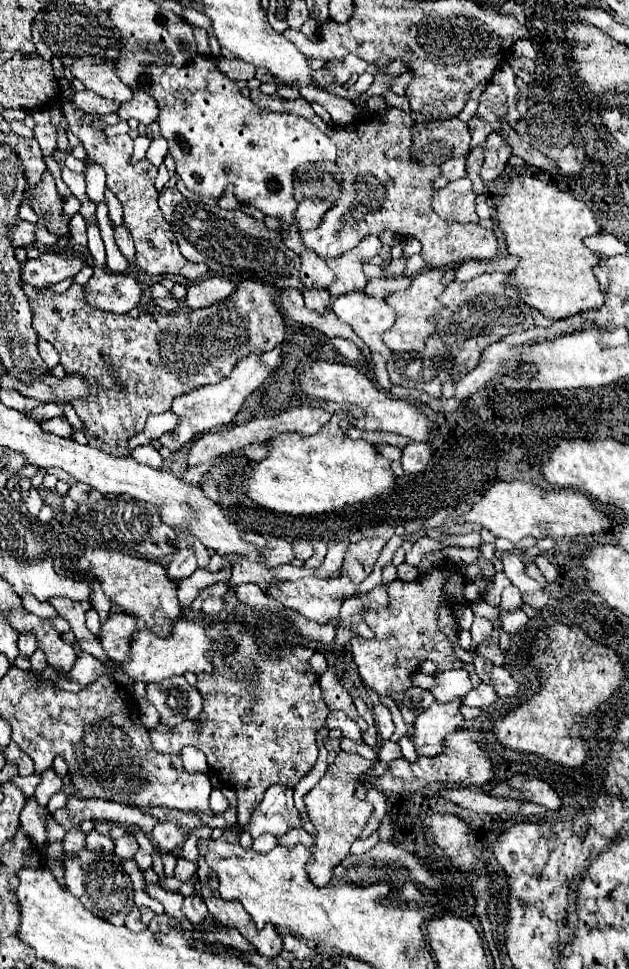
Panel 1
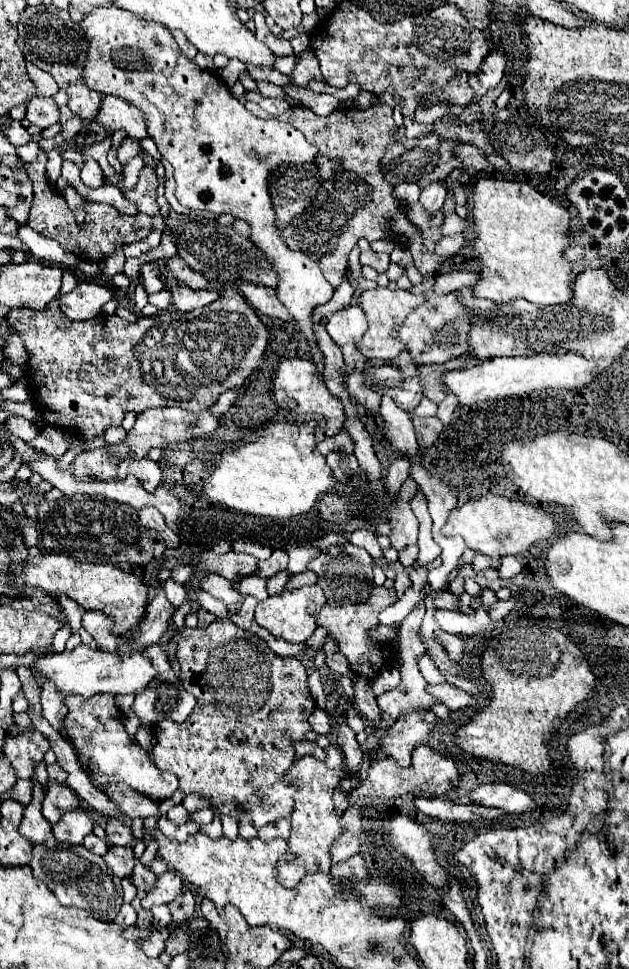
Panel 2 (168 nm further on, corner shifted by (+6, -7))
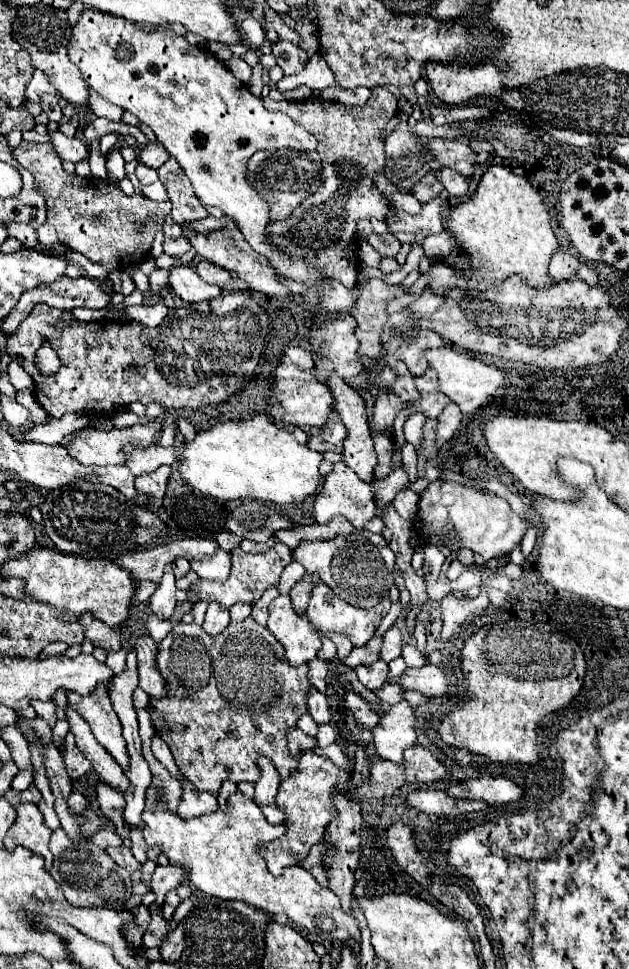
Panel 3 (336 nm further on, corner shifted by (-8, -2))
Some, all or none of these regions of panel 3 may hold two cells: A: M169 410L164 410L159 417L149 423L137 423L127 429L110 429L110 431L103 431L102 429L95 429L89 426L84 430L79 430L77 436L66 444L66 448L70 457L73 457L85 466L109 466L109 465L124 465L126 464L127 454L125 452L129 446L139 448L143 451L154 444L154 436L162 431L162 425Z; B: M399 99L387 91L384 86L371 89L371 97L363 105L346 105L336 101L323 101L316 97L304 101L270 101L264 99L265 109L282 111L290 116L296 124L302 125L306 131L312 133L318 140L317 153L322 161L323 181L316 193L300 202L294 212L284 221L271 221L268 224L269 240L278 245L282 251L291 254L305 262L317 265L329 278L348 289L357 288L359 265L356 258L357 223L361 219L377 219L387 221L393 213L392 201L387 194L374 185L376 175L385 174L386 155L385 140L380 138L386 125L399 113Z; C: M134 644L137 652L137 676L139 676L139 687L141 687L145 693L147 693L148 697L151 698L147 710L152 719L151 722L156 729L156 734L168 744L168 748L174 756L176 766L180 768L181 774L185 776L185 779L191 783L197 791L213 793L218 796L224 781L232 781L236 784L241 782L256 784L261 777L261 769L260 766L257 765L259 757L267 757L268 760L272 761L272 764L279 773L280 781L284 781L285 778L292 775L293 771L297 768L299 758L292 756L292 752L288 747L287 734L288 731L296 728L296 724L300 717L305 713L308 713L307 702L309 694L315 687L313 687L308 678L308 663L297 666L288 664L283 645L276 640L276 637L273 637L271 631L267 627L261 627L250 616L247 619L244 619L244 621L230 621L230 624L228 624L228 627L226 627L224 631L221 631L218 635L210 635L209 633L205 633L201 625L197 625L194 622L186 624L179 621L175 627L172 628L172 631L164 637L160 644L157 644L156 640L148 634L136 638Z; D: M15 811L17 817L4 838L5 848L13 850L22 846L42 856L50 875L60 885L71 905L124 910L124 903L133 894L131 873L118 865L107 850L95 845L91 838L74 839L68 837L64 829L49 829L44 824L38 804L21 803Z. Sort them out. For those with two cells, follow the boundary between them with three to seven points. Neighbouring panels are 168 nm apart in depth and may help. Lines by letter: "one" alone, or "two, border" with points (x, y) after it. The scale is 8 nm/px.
A: one
B: one
C: two, border (158, 644), (156, 665), (165, 681), (168, 694), (151, 699)
D: two, border (53, 830), (48, 842), (49, 851), (52, 855), (52, 862), (48, 869)

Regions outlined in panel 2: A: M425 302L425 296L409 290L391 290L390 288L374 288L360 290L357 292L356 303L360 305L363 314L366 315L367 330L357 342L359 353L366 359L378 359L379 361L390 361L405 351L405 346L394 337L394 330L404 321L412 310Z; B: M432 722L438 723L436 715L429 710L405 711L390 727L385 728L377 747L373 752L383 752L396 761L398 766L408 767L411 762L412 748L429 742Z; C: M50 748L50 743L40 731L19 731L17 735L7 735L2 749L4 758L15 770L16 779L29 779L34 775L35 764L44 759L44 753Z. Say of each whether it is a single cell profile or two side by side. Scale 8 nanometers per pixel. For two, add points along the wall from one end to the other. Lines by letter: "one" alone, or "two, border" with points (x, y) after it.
A: one
B: one
C: one

